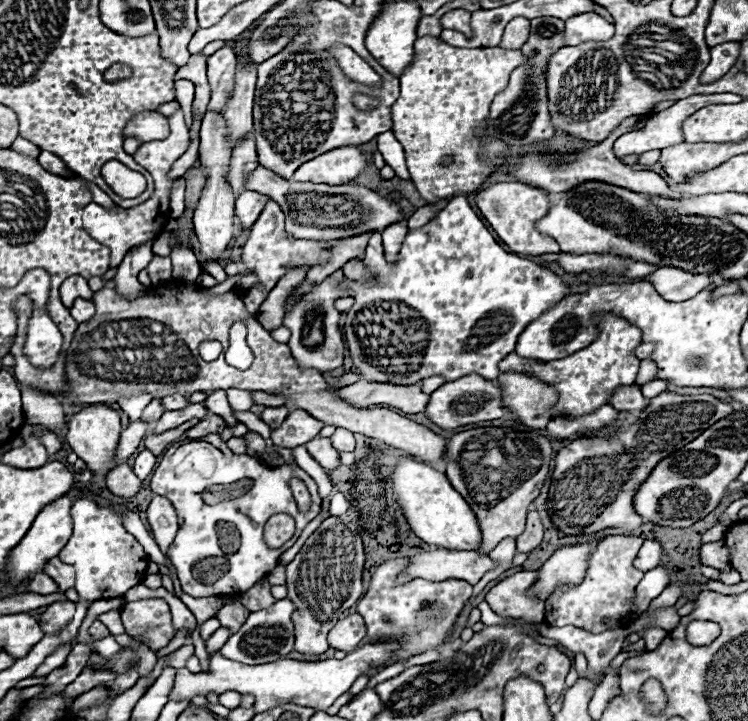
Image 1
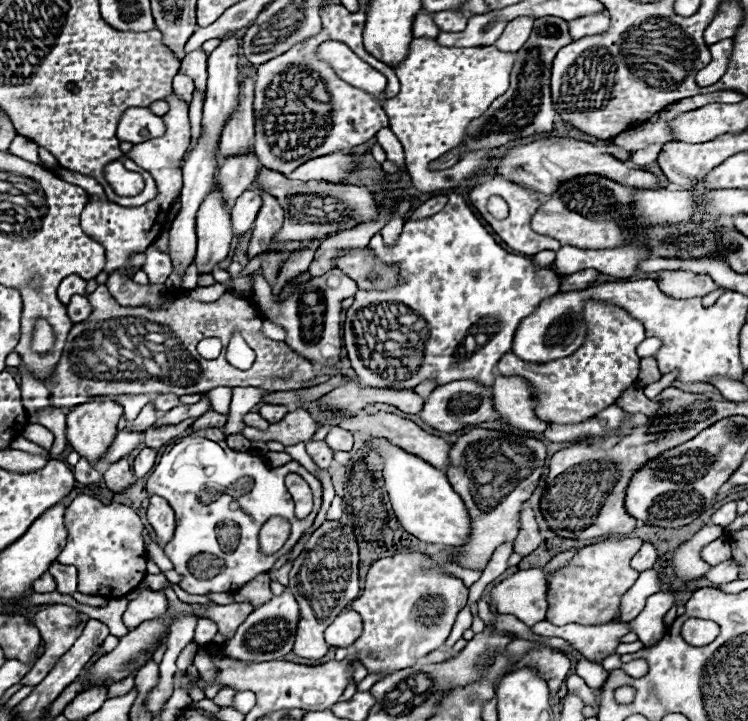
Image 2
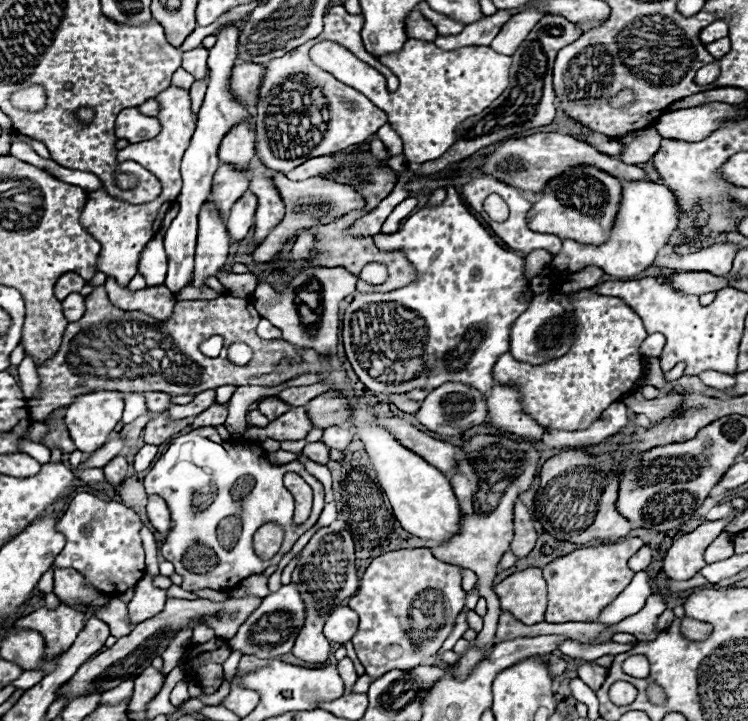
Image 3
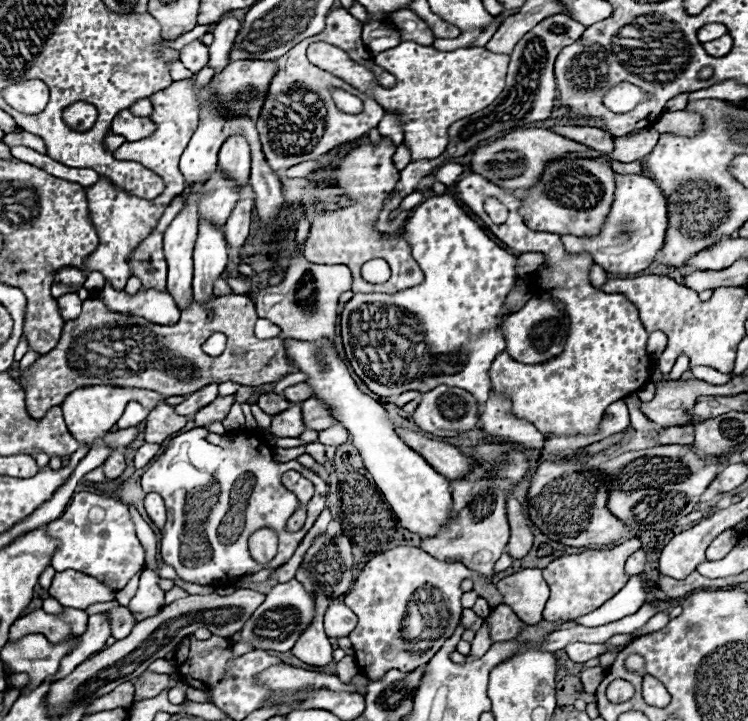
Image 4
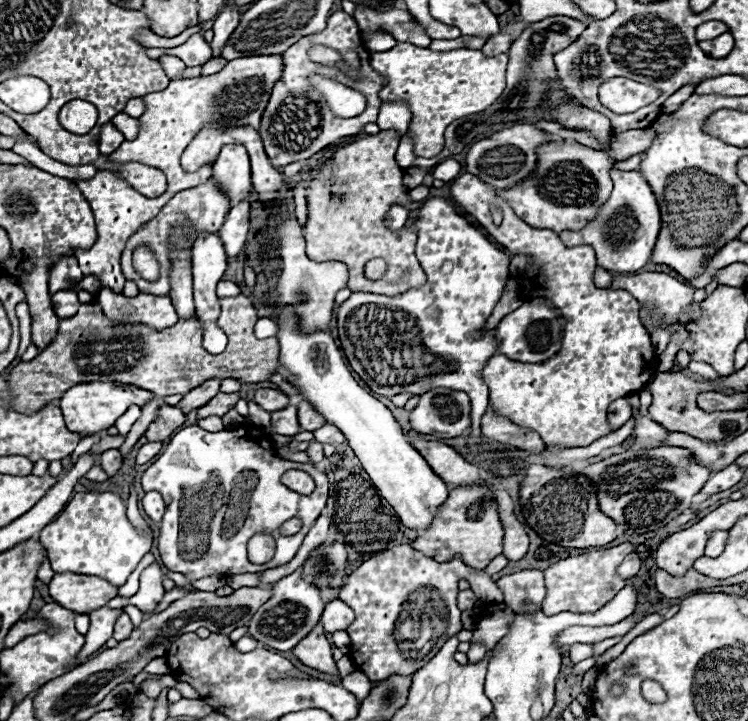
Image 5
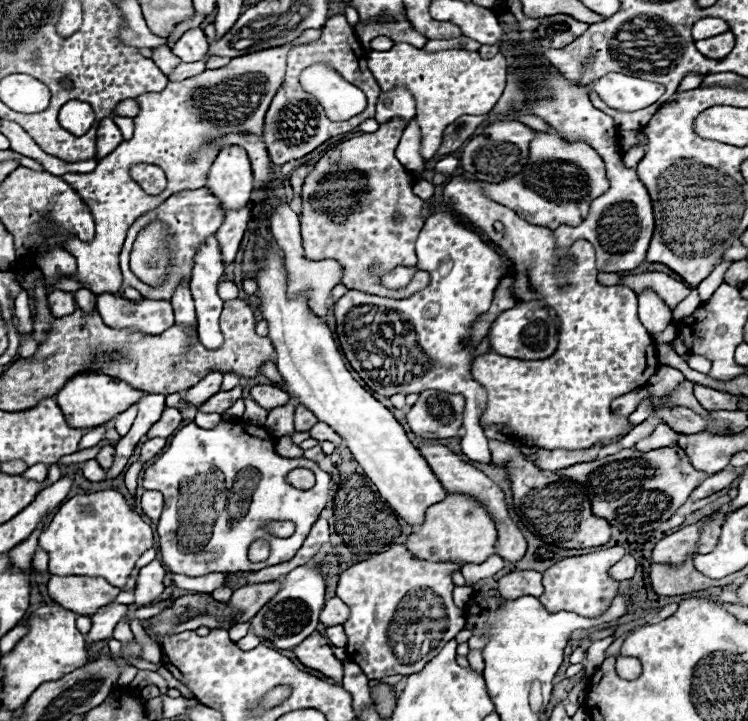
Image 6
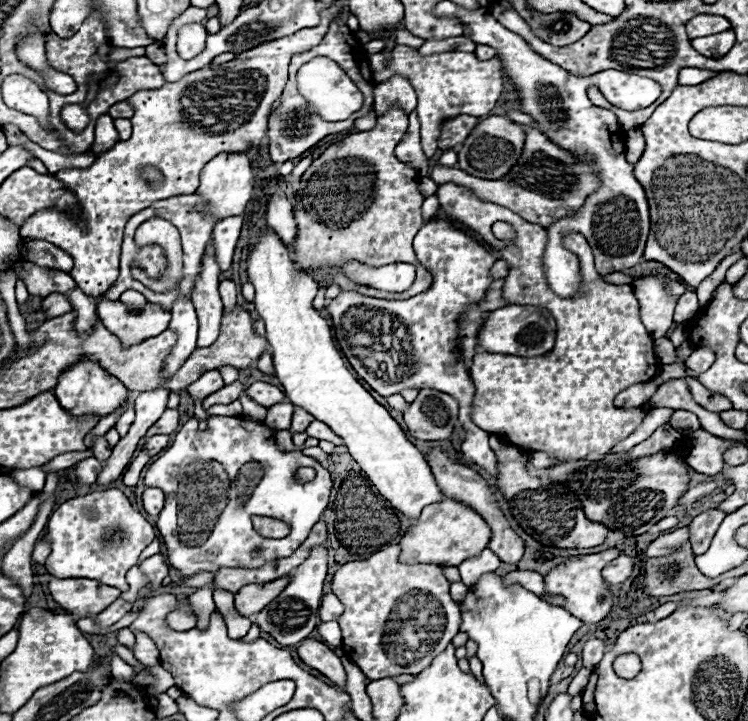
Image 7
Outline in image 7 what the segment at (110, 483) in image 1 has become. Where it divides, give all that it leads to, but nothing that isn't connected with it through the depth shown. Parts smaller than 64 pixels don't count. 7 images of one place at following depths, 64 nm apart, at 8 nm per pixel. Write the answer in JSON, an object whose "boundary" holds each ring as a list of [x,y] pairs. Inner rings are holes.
{"boundary":[[[104,436],[94,438],[94,444],[92,444],[92,448],[90,448],[90,450],[94,452],[94,456],[96,456],[100,462],[106,462],[106,460],[108,460],[108,456],[110,456],[110,452],[112,452]]]}

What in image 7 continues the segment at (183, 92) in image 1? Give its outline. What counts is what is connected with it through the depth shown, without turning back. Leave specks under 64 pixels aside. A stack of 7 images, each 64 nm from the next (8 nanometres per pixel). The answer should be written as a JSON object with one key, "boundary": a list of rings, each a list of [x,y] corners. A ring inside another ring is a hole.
{"boundary":[[[154,42],[150,46],[146,46],[146,56],[154,62],[154,64],[164,64],[166,62],[166,56],[164,56],[164,46],[162,42]]]}

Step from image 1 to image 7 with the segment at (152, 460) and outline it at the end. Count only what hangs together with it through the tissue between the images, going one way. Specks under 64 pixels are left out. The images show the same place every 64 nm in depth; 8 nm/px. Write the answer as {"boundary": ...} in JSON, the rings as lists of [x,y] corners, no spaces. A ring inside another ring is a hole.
{"boundary":[[[156,434],[156,436],[148,438],[146,446],[148,446],[148,452],[150,452],[150,456],[154,456],[154,454],[162,452],[162,450],[168,446],[168,442],[170,442],[170,436],[166,436],[166,434]]]}

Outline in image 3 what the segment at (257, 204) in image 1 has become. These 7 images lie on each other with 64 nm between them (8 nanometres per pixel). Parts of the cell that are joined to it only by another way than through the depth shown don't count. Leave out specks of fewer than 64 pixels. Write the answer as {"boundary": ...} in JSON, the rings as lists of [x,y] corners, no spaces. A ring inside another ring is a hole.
{"boundary":[[[246,192],[232,208],[232,214],[226,222],[228,234],[232,242],[240,242],[246,238],[252,222],[254,222],[254,212],[256,212],[256,198],[250,198],[250,192]]]}

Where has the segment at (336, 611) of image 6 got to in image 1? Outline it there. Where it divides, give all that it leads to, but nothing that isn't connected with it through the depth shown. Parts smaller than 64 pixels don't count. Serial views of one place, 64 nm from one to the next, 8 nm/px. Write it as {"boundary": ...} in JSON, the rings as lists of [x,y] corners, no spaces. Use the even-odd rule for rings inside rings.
{"boundary":[[[350,614],[344,620],[338,620],[336,626],[328,632],[328,644],[336,650],[352,652],[360,646],[364,636],[366,636],[364,620],[358,614]]]}

